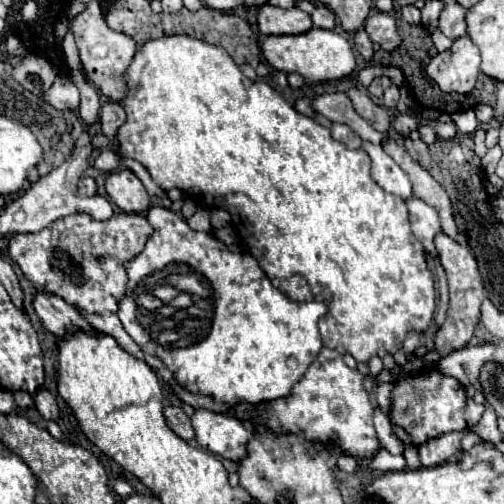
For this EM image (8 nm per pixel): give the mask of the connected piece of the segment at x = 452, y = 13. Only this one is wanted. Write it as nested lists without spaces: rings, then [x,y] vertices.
[[[450,2],[442,14],[440,14],[440,30],[450,40],[462,38],[466,34],[466,22],[464,22],[466,8],[462,8],[458,2]]]

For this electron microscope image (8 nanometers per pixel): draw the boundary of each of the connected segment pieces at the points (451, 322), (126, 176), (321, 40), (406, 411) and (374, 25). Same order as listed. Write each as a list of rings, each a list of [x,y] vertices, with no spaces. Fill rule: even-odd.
[[[446,234],[436,236],[436,248],[440,254],[440,264],[448,276],[448,286],[450,286],[450,310],[446,322],[440,326],[436,334],[436,350],[440,356],[446,356],[454,350],[464,348],[470,338],[474,336],[474,328],[480,320],[480,304],[484,300],[484,284],[478,272],[476,258],[466,246],[460,246],[456,240],[448,238]]]
[[[130,170],[112,172],[106,180],[106,190],[112,202],[124,212],[144,214],[150,208],[150,194]]]
[[[312,28],[310,32],[298,36],[266,36],[262,42],[262,54],[272,68],[282,70],[286,74],[296,72],[308,82],[338,80],[352,74],[352,70],[356,68],[356,58],[348,40],[334,30],[322,28]]]
[[[436,370],[418,376],[404,376],[394,384],[394,402],[392,402],[392,430],[406,444],[424,444],[432,438],[438,438],[446,432],[464,430],[464,406],[466,406],[466,390],[464,386],[450,376],[442,376]]]
[[[378,12],[366,20],[366,32],[372,38],[372,42],[380,44],[382,50],[392,52],[402,44],[402,38],[396,30],[396,20],[390,14]]]

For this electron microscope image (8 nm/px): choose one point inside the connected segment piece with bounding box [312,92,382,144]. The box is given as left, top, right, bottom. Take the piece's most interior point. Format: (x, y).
(336, 107)

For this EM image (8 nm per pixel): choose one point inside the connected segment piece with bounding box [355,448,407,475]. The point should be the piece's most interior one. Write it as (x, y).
(384, 461)

